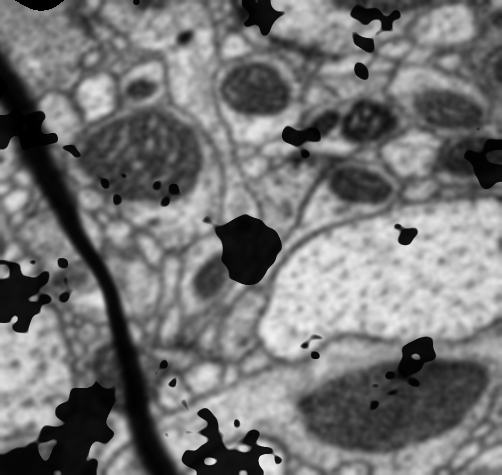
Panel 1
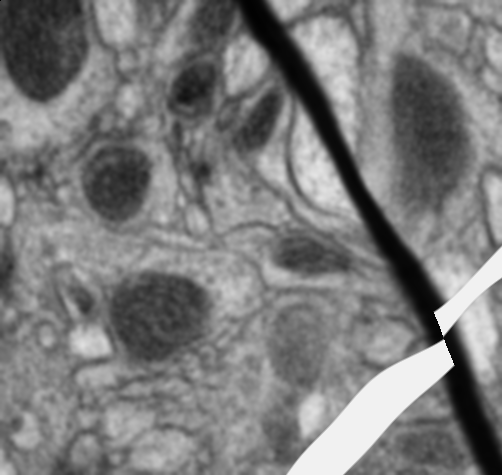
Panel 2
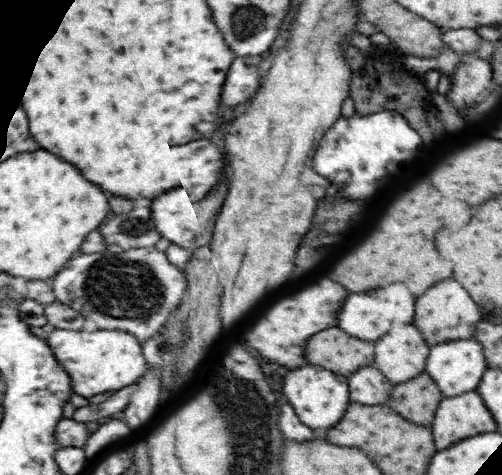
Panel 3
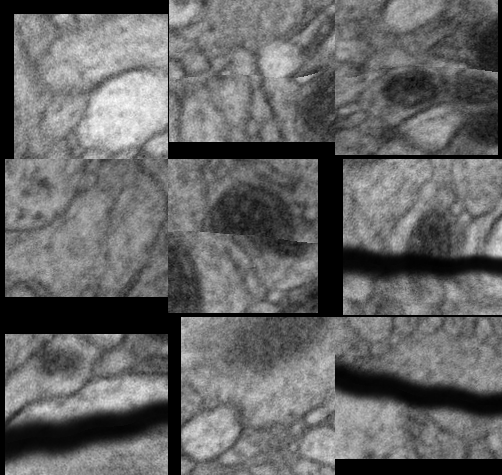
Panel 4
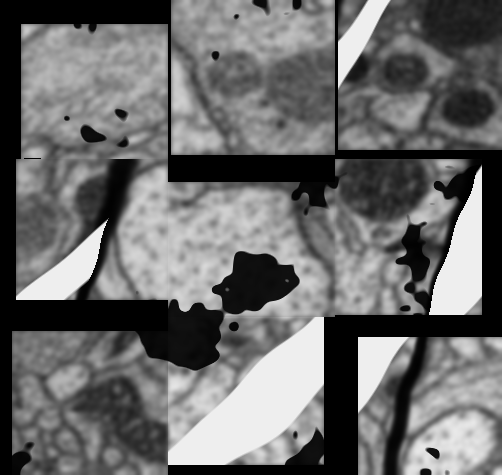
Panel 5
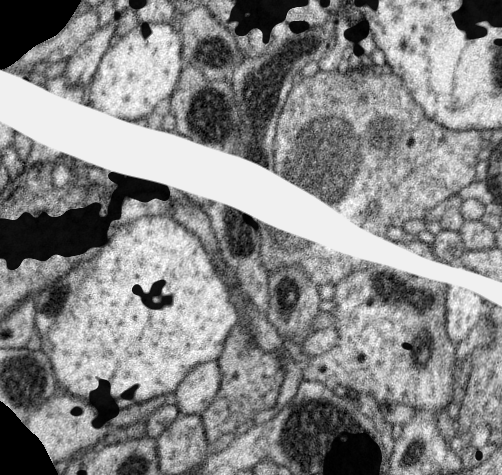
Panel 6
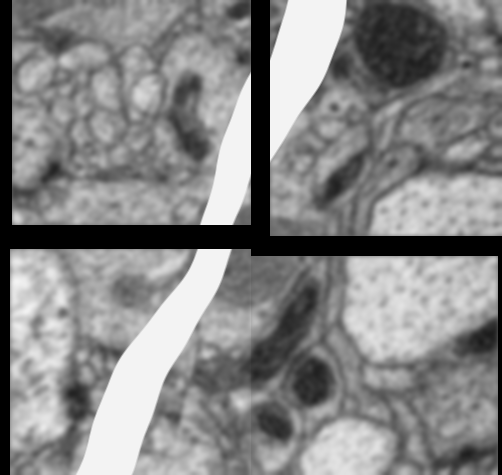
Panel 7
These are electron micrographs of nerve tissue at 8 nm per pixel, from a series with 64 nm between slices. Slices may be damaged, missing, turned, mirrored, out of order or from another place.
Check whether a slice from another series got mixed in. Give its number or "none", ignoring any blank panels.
3

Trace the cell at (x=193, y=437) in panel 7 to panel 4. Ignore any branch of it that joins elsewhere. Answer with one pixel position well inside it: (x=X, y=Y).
(x=72, y=255)

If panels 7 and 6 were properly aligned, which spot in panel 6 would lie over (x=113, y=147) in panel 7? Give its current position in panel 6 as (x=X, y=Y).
(x=457, y=232)

